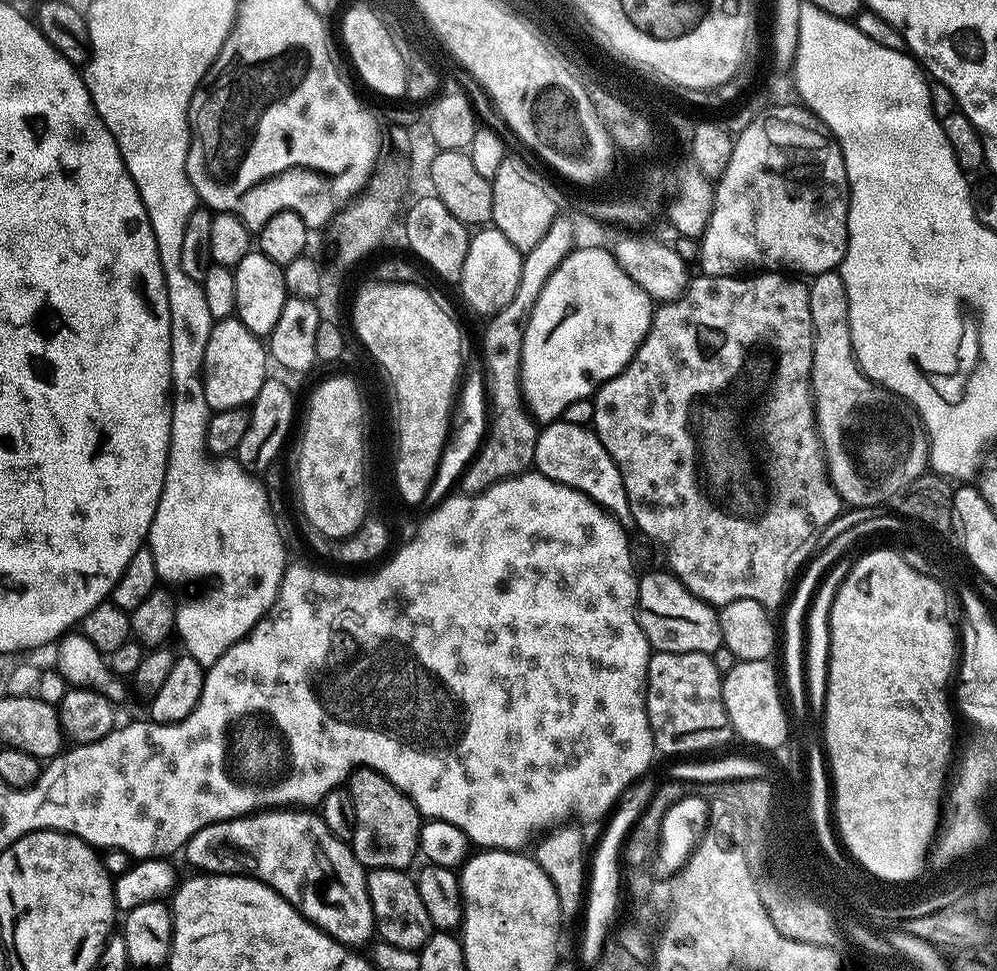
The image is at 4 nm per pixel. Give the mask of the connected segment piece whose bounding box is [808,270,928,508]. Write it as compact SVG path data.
M839 271L820 272L811 277L808 284L808 297L810 298L810 318L812 319L812 403L816 417L816 433L820 436L820 447L824 450L824 464L828 468L828 481L834 486L834 490L840 495L845 505L853 504L856 508L872 508L875 504L889 503L893 492L903 488L911 488L916 479L925 475L928 468L928 435L924 433L924 425L920 423L916 414L909 405L900 397L880 388L870 378L864 376L863 370L856 364L852 353L852 339L850 338L850 322L848 321L848 299L846 298L846 286L842 282Z

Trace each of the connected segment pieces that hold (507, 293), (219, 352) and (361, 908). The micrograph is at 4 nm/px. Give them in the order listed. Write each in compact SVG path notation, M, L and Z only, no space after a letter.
M481 227L468 237L466 262L462 262L462 274L458 281L464 300L483 318L491 318L518 290L518 278L522 278L523 255L497 228Z
M235 318L217 320L210 330L210 342L206 342L206 358L204 359L204 389L206 402L212 412L247 409L258 398L258 390L262 390L262 382L269 379L270 357L266 344L259 336L255 336L242 322Z
M265 808L262 812L251 812L249 816L239 816L233 820L214 822L210 826L198 830L198 834L194 834L184 843L182 856L185 856L196 867L193 869L200 872L217 872L223 876L243 876L245 874L255 876L257 880L261 880L263 884L269 884L275 892L282 894L282 898L286 898L286 902L290 902L290 906L297 908L311 924L318 926L326 934L330 934L330 938L334 938L339 944L361 946L360 944L366 943L365 945L367 945L373 939L376 923L374 922L374 910L370 906L366 869L363 864L358 862L358 858L352 852L351 847L345 841L339 840L330 830L330 826L326 826L326 822L320 817L319 811L307 808Z

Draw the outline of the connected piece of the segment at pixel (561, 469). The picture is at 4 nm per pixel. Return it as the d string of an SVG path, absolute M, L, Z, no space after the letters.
M562 419L543 425L538 434L538 442L534 446L532 462L535 471L541 472L546 478L586 494L595 504L600 504L607 512L612 513L617 520L631 521L630 502L626 498L622 474L614 458L606 454L606 446L602 446L591 427L571 425Z

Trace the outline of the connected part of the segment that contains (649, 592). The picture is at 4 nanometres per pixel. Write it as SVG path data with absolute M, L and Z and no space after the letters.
M671 571L648 572L639 577L636 617L648 639L648 645L657 652L711 653L722 647L720 617L713 605L699 600Z

